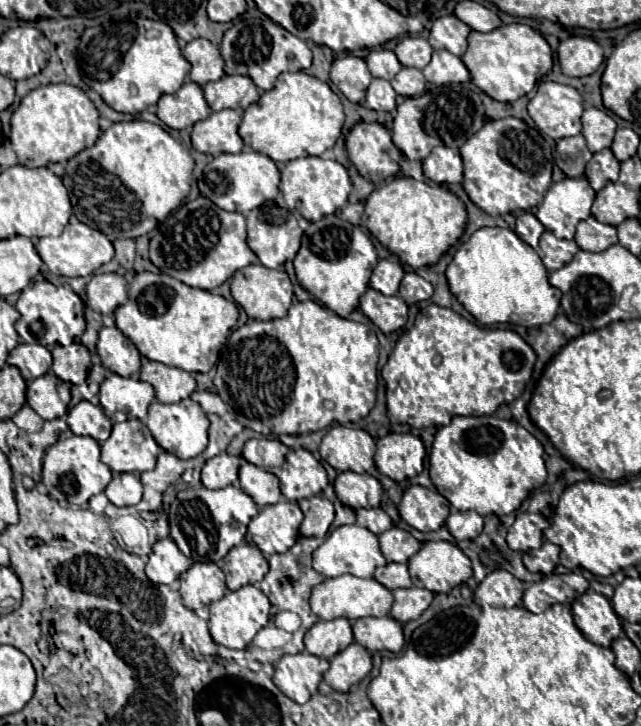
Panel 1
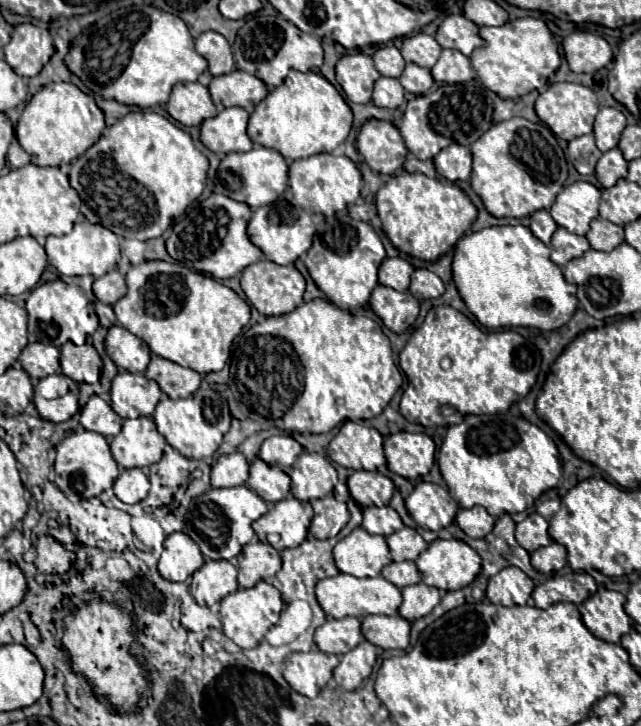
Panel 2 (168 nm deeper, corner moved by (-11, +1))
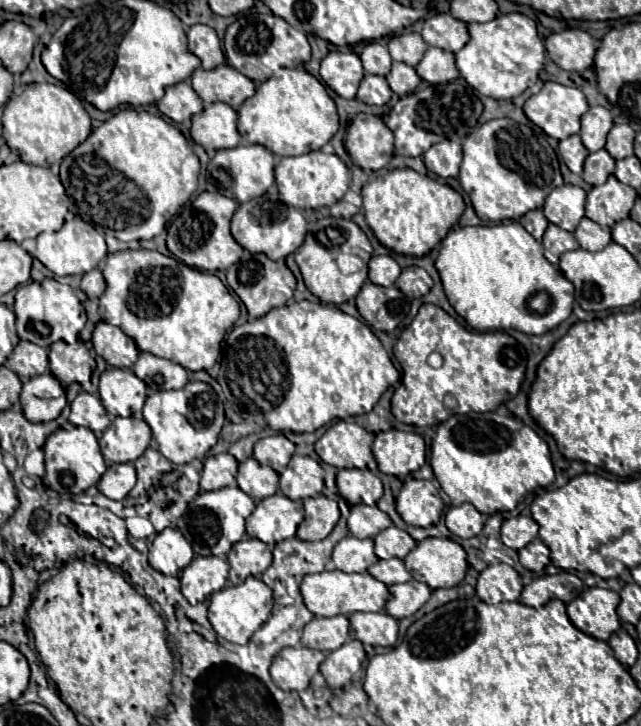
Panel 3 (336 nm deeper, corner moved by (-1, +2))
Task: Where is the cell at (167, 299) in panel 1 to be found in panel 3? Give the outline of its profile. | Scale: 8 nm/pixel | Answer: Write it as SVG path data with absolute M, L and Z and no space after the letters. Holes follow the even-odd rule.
M154 250L110 254L102 266L106 292L100 296L100 316L130 336L142 352L172 360L186 370L208 370L220 356L220 342L240 318L240 306L230 290L210 272L200 272Z

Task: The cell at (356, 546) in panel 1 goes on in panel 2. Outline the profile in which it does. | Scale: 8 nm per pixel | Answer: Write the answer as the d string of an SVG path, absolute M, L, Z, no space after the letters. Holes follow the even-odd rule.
M356 527L348 537L338 541L334 559L342 573L354 577L378 577L382 567L392 561L386 539L382 535L372 535L362 527Z

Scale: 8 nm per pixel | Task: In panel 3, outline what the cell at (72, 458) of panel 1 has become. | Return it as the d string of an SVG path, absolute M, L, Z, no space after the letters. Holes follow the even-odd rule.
M84 426L72 428L72 430L56 430L48 436L44 444L44 456L46 456L46 476L42 482L56 490L58 494L82 494L90 486L94 486L102 474L106 472L106 464L98 446L98 440L92 430L86 430Z

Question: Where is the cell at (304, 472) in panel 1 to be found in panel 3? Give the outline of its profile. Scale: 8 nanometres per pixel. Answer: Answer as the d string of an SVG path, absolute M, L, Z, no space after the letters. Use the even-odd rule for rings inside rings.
M298 456L290 460L280 474L280 490L290 500L304 500L318 496L324 488L324 468L310 456Z

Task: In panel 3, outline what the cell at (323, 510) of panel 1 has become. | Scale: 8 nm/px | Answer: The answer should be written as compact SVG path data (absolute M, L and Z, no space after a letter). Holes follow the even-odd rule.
M322 494L314 496L314 498L306 498L304 510L306 510L306 514L304 514L302 524L298 526L296 536L306 542L324 540L340 518L338 504Z

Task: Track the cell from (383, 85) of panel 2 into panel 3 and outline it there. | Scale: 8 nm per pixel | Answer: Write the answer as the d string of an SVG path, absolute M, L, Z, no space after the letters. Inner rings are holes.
M366 74L360 82L360 88L358 88L358 100L362 100L364 104L376 104L376 106L384 106L388 104L392 96L392 90L388 86L388 82L382 78L382 76L372 76L372 74Z

